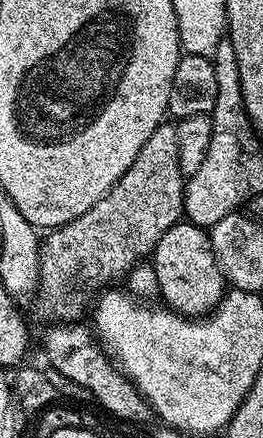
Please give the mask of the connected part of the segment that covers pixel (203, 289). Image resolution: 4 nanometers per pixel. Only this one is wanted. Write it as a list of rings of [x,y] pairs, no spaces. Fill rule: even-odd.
[[[182,219],[171,231],[163,231],[163,239],[159,239],[151,254],[151,263],[159,278],[160,300],[165,300],[162,302],[168,308],[183,317],[196,319],[213,312],[227,292],[225,275],[217,264],[208,232],[190,221]]]

